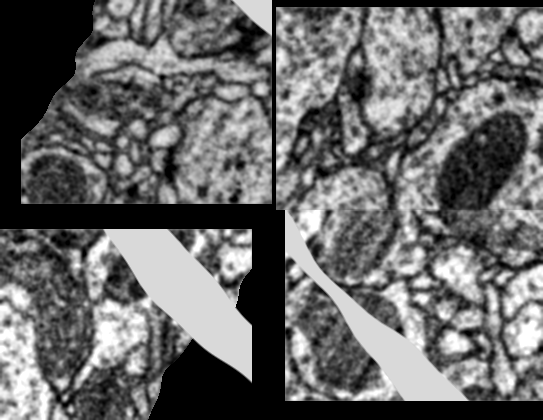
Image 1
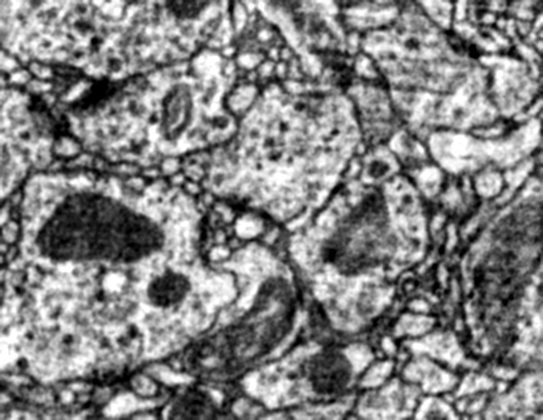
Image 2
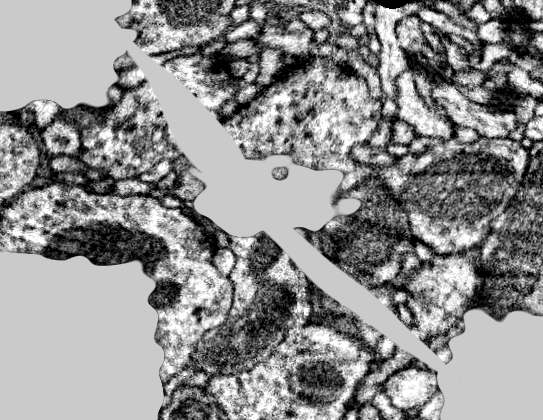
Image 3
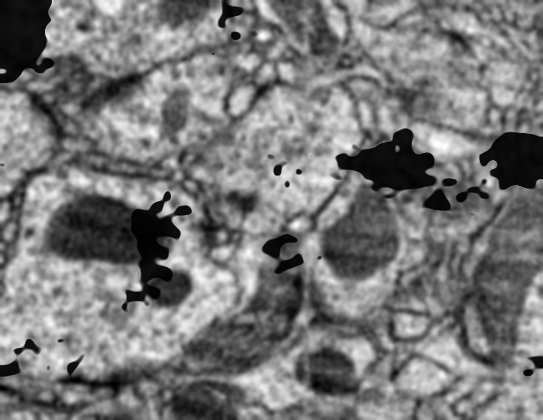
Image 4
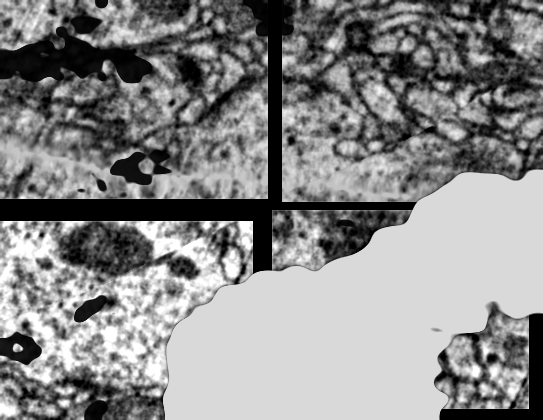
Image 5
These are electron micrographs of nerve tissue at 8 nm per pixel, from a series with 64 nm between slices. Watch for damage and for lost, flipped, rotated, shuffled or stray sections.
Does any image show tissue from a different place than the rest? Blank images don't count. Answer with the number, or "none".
none

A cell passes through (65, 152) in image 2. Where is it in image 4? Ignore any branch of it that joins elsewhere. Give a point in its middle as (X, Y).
(78, 144)

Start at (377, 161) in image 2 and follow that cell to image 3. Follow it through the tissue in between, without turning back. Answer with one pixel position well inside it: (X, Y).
(403, 132)

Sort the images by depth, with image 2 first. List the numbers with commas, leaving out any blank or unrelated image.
2, 4, 1, 3, 5

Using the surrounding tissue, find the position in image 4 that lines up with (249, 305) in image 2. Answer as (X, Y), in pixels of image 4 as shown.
(249, 305)

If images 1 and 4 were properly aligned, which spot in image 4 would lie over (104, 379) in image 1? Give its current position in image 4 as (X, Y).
(221, 398)

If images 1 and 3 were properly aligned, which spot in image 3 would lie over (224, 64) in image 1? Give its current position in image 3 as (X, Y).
(399, 75)

